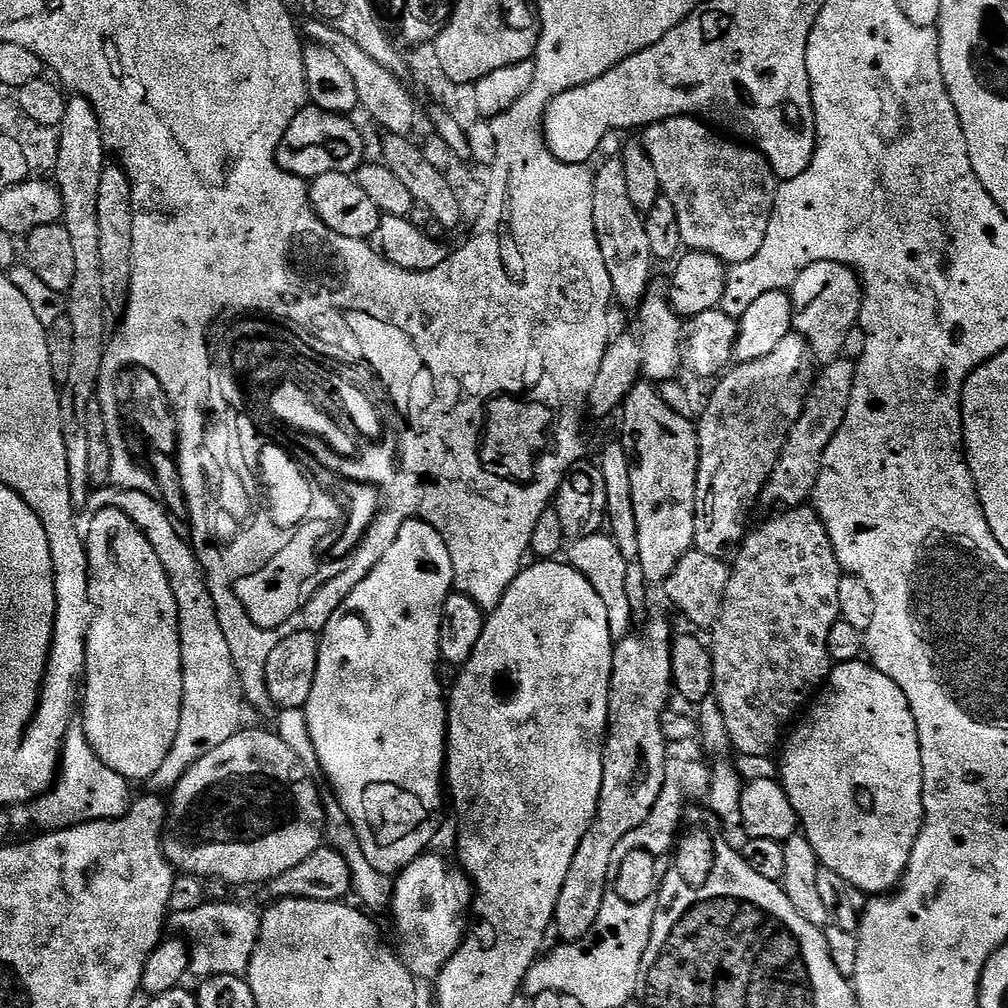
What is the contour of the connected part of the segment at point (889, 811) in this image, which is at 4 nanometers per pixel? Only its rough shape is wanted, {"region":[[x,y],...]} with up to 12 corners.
{"region":[[859,658],[778,779],[821,865],[891,893],[924,825],[910,702]]}

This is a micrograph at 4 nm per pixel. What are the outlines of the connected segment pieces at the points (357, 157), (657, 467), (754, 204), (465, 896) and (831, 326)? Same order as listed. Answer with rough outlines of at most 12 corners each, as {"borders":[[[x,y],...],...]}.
{"borders":[[[305,106],[276,166],[309,182],[355,173],[366,136],[339,112]],[[651,383],[624,399],[640,565],[694,548],[700,434]],[[695,116],[642,143],[681,245],[728,266],[766,242],[778,177]],[[440,854],[392,885],[394,951],[435,981],[470,927],[474,885]],[[814,260],[790,289],[792,327],[821,365],[841,359],[864,290]]]}

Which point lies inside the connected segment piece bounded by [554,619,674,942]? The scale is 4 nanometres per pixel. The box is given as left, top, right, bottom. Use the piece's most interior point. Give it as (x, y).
(636, 754)

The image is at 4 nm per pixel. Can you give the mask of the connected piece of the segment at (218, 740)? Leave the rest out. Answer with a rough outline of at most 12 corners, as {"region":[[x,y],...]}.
{"region":[[97,488],[146,534],[178,602],[180,780],[241,731],[244,695],[196,549],[156,496]]}

